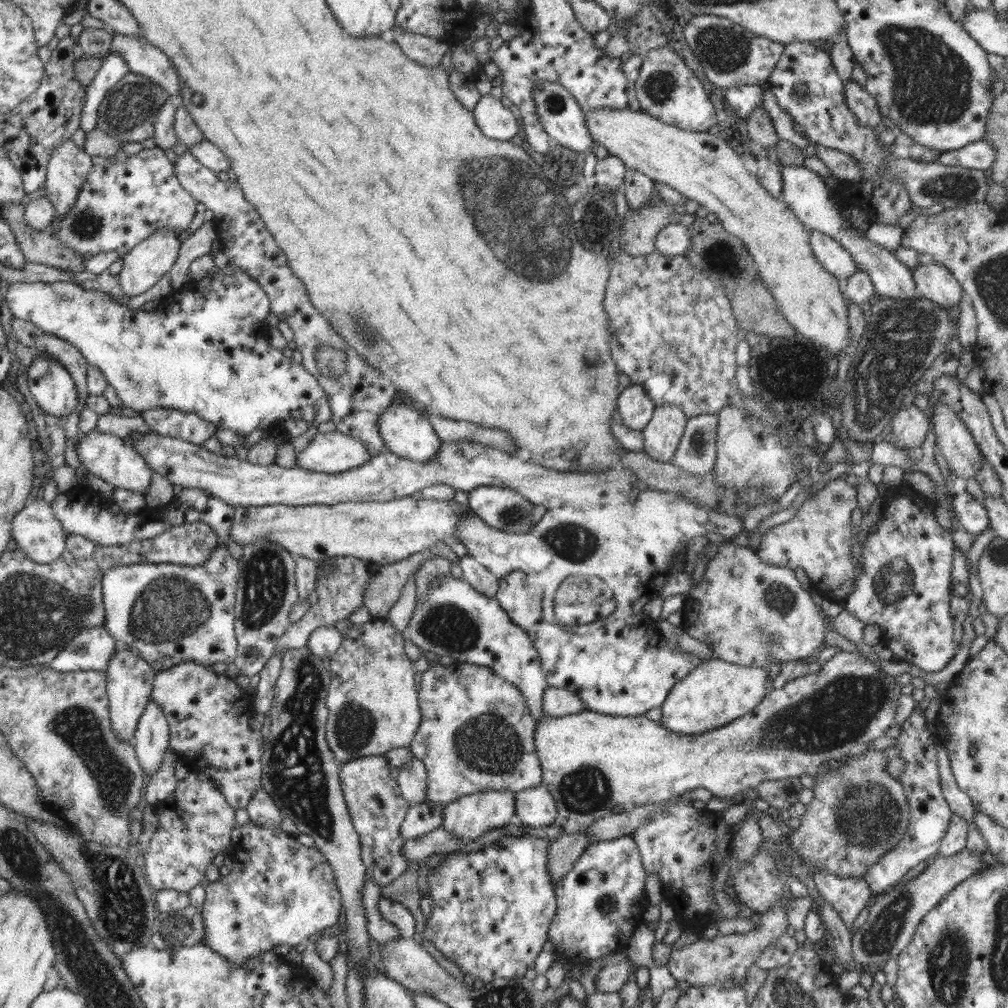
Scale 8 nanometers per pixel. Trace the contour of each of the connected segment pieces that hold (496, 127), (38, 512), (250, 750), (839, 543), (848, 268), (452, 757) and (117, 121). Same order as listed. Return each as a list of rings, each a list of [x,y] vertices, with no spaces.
[[[485,94],[471,110],[476,124],[485,136],[493,140],[511,141],[522,129],[505,100]]]
[[[41,499],[26,506],[22,512],[18,512],[14,516],[11,530],[13,540],[18,544],[18,549],[40,566],[54,562],[66,550],[67,532],[62,529],[62,524],[54,515],[51,504],[47,504]]]
[[[184,661],[155,673],[151,700],[158,703],[168,720],[169,748],[180,757],[180,761],[190,772],[208,775],[234,810],[246,808],[254,793],[262,788],[261,760],[264,754],[261,732],[250,729],[250,719],[255,714],[252,692],[240,688],[225,673],[214,673],[209,666]]]
[[[845,476],[828,481],[828,488],[798,506],[796,516],[785,524],[778,524],[765,531],[756,550],[762,562],[804,570],[810,582],[818,584],[825,598],[843,603],[855,587],[855,571],[852,563],[852,511],[857,507],[857,490],[848,486]]]
[[[809,230],[809,232],[812,252],[830,274],[840,283],[844,283],[846,279],[854,275],[857,264],[839,242],[817,230]]]
[[[457,661],[452,665],[441,665],[439,662],[431,663],[428,669],[421,673],[421,678],[420,690],[417,693],[422,720],[420,721],[418,730],[414,733],[410,749],[412,755],[424,764],[427,772],[425,802],[433,804],[453,803],[464,795],[473,795],[477,792],[511,791],[515,793],[525,788],[536,788],[542,783],[542,769],[538,755],[536,755],[536,747],[534,746],[534,733],[537,722],[531,715],[527,700],[522,696],[518,688],[511,682],[503,679],[501,674],[497,675],[494,673],[489,667]]]
[[[130,71],[106,93],[106,98],[98,109],[96,129],[123,144],[128,142],[142,143],[146,139],[153,138],[154,123],[158,111],[167,101],[167,97],[167,92],[152,79],[133,74]]]

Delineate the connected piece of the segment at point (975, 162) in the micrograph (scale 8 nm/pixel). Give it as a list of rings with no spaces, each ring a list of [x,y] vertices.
[[[978,141],[960,149],[942,151],[935,161],[944,166],[962,166],[989,171],[995,159],[995,149],[996,147],[986,142]]]

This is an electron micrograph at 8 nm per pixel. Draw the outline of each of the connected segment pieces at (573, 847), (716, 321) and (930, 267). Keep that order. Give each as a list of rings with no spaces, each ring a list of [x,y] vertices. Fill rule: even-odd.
[[[587,831],[561,834],[556,840],[550,842],[547,865],[554,885],[558,885],[562,877],[570,872],[573,864],[590,842],[595,841],[591,840],[591,834],[587,834]]]
[[[622,251],[610,268],[610,276],[606,285],[603,307],[609,318],[609,345],[611,359],[617,364],[617,372],[626,374],[631,384],[641,384],[647,395],[653,400],[655,406],[660,404],[675,404],[684,411],[687,418],[702,414],[717,414],[725,406],[728,406],[737,398],[736,391],[736,347],[741,337],[741,330],[737,325],[733,308],[729,297],[725,291],[715,281],[710,278],[707,271],[703,271],[693,264],[684,255],[666,256],[661,252],[654,251],[647,255],[632,256]]]
[[[922,259],[912,271],[918,294],[948,310],[958,305],[964,292],[950,273],[946,267]]]

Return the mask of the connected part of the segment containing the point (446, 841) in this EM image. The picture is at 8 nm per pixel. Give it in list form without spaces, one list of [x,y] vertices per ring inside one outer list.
[[[441,826],[427,832],[417,839],[405,839],[403,842],[403,855],[412,862],[423,862],[424,858],[437,853],[449,853],[459,850],[467,844],[461,838],[455,838]]]

